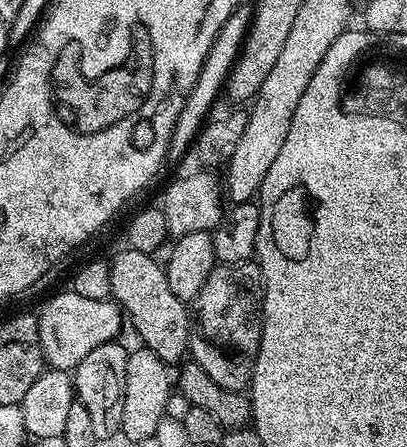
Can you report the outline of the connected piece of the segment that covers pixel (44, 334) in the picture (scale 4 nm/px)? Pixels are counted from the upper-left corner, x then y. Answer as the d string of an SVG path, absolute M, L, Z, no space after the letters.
M74 292L67 294L55 294L43 306L43 311L38 311L39 331L41 332L41 348L46 365L53 370L74 371L77 364L81 364L81 360L85 356L89 356L89 352L93 352L93 348L98 348L100 344L116 341L120 337L119 329L122 328L123 322L125 326L125 314L122 309L114 301L102 298L101 300L89 300L85 296L77 296Z

